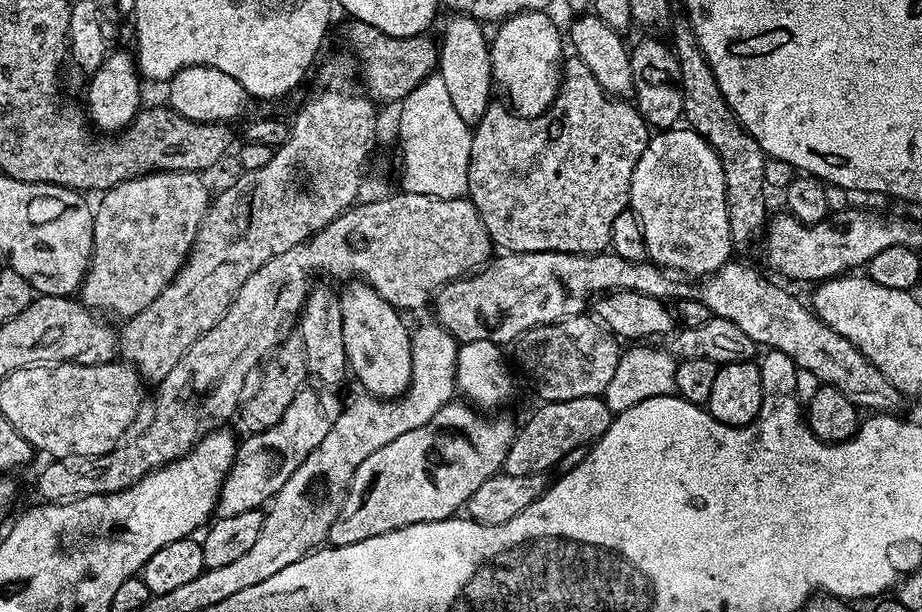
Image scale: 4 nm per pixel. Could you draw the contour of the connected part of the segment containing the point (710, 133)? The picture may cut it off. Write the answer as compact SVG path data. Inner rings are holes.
M673 19L672 40L670 47L676 53L680 67L680 91L684 94L683 119L687 127L692 128L704 138L718 154L722 162L722 174L726 182L726 214L730 218L730 234L737 253L744 252L761 243L766 231L766 221L770 212L764 209L764 192L766 185L766 157L762 146L745 130L740 120L733 114L726 102L718 82L714 78L714 70L710 70L710 62L702 54L696 41L696 35L687 19Z

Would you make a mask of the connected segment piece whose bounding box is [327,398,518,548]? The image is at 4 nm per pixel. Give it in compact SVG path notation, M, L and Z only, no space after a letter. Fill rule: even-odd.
M456 398L442 406L426 426L409 430L382 446L382 450L374 450L374 454L354 470L344 504L328 531L327 543L331 547L350 546L418 522L451 520L486 478L503 469L518 424L508 416L496 416L500 414L489 415L492 417L487 420L484 417L487 415L461 400Z

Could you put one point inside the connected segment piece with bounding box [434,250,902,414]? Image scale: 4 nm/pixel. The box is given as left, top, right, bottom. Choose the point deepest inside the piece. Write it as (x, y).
(520, 290)

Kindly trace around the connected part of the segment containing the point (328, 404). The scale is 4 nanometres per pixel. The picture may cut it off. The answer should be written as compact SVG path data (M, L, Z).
M301 390L296 395L278 426L245 435L245 440L239 441L236 461L232 463L216 503L216 516L231 518L233 514L242 514L242 510L263 509L274 498L274 494L286 486L290 474L294 474L294 470L306 462L310 450L316 449L322 443L322 438L330 434L330 426L334 426L341 414L341 401L331 400L328 396L320 400L318 393L308 391Z

